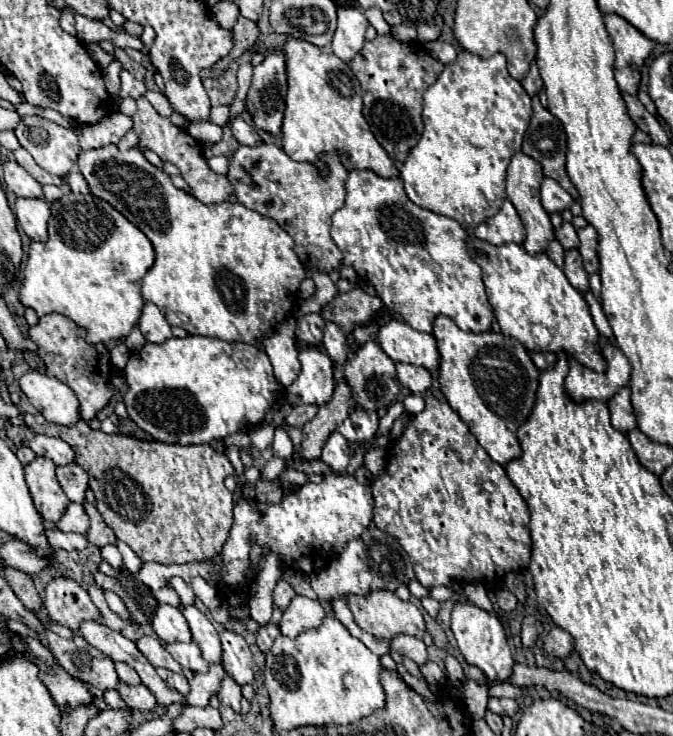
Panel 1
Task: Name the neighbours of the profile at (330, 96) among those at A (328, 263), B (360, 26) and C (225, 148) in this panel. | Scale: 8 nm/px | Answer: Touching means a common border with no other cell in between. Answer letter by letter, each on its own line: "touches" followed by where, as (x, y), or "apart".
A: touches (300, 161)
B: touches (339, 57)
C: apart

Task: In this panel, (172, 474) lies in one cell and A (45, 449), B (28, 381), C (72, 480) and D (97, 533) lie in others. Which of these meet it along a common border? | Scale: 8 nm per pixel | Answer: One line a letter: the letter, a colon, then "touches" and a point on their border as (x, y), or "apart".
A: touches (63, 440)
B: touches (55, 422)
C: touches (85, 470)
D: touches (105, 521)

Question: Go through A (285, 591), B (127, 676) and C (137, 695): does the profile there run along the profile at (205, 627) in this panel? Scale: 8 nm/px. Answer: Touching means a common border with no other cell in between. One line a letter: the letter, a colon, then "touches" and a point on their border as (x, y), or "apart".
A: apart
B: apart
C: apart

